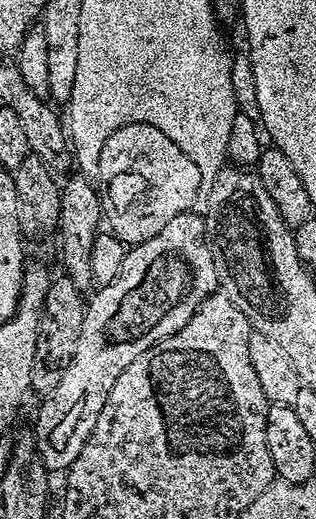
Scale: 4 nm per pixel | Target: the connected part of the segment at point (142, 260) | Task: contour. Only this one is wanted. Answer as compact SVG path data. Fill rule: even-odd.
M186 212L175 216L171 224L163 227L163 232L151 236L151 240L136 243L126 253L122 270L115 280L102 285L97 290L98 294L88 299L79 344L75 344L75 356L71 356L71 364L67 364L67 372L63 372L59 388L40 399L41 407L37 410L31 437L46 471L65 472L71 464L75 464L75 456L83 452L83 444L87 444L87 436L91 436L91 428L95 428L95 420L99 420L99 412L103 412L103 404L107 404L107 396L111 396L115 380L123 376L123 368L128 368L138 356L143 356L147 348L159 344L167 336L175 336L175 332L185 327L205 299L217 289L215 260L205 236L205 220L200 213Z

